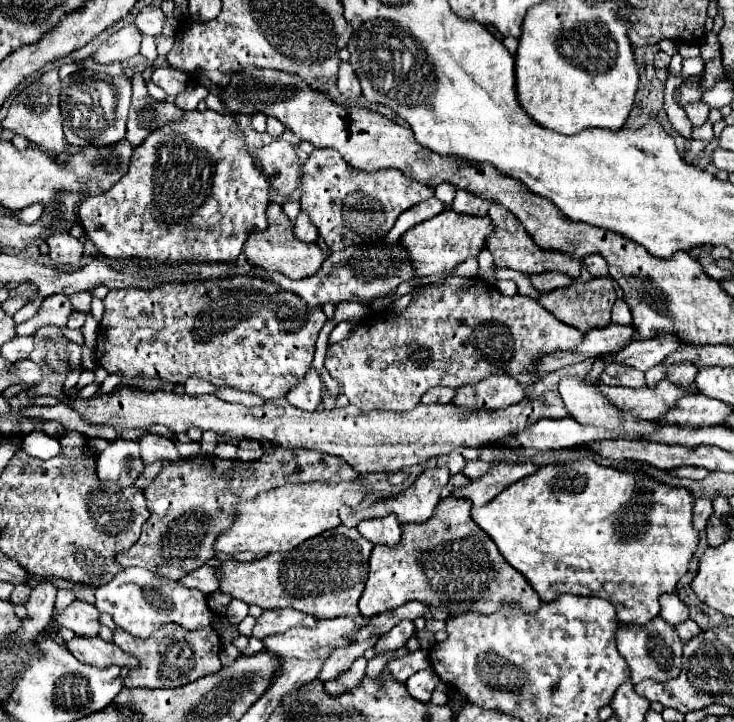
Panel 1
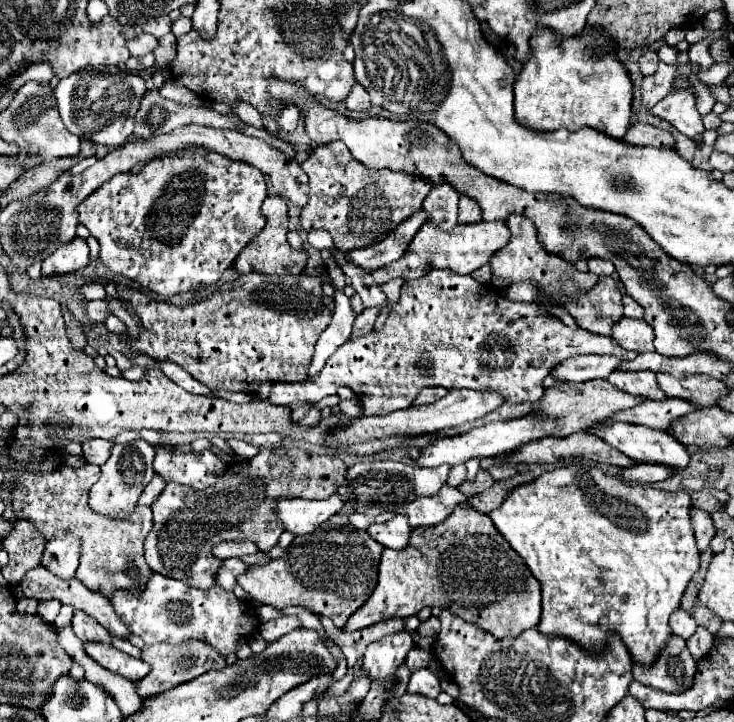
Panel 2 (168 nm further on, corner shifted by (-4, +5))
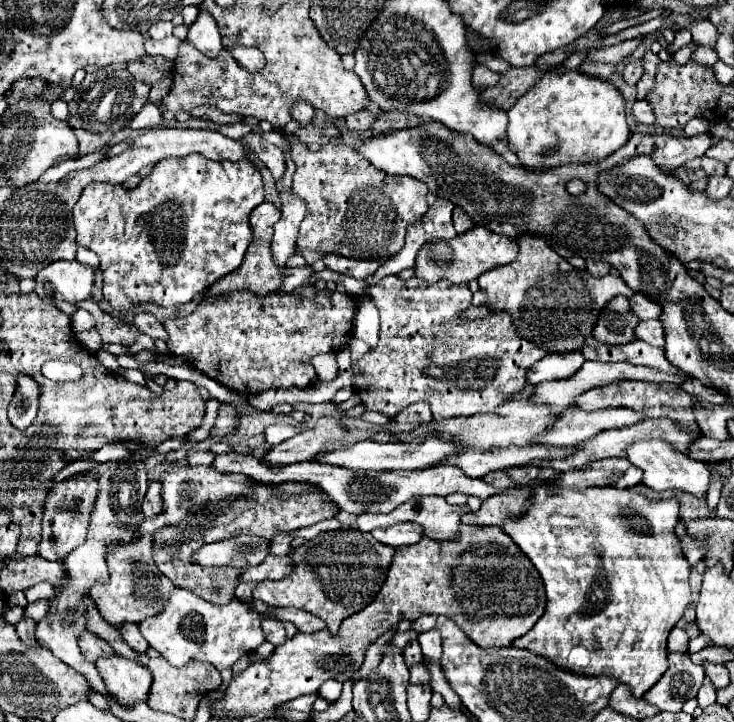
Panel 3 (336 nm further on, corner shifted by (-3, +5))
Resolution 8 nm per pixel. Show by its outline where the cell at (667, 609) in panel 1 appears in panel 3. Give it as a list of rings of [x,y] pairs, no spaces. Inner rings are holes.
[[[673,628],[669,634],[669,642],[667,648],[669,652],[687,652],[687,644],[689,644],[689,634],[683,628]]]

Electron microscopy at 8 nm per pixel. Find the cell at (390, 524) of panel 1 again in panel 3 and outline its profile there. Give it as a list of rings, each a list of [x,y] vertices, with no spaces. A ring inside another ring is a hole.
[[[401,522],[401,524],[393,524],[389,528],[375,528],[371,534],[377,542],[399,548],[399,546],[411,546],[411,544],[419,542],[423,536],[423,530],[419,524]]]

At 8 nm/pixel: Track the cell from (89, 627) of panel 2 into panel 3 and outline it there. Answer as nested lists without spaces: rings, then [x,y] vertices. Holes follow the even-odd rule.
[[[85,630],[85,636],[81,636],[79,648],[89,662],[95,662],[99,656],[113,654],[113,648],[109,648],[109,644],[105,644],[105,640],[101,640],[99,636],[93,636],[89,630]]]

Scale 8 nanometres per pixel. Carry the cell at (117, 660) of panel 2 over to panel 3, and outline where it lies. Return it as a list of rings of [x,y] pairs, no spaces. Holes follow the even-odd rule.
[[[101,656],[97,660],[97,670],[107,686],[107,692],[121,704],[131,706],[139,700],[147,698],[151,686],[149,668],[123,658],[123,656]]]

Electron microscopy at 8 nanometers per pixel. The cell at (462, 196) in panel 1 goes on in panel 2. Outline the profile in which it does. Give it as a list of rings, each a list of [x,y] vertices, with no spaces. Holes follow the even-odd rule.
[[[460,196],[460,210],[458,210],[458,224],[474,224],[482,220],[482,212],[478,212],[478,204],[468,196]]]

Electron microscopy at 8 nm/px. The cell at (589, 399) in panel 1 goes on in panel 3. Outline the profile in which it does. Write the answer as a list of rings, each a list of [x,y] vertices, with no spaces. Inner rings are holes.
[[[641,440],[641,442],[633,442],[629,444],[627,450],[627,460],[641,468],[643,474],[643,484],[653,488],[653,490],[669,490],[669,488],[679,488],[685,492],[691,492],[693,496],[703,498],[707,494],[709,488],[709,466],[705,462],[697,462],[693,458],[689,458],[683,452],[677,452],[673,448],[673,444],[665,442],[665,440]]]

